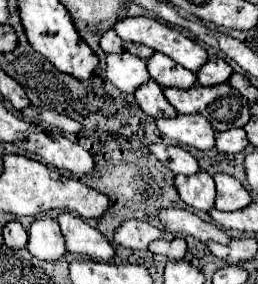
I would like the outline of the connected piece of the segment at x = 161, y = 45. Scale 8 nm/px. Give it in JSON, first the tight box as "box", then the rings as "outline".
{"box":[114,17,208,73],"outline":[[[150,17],[122,19],[116,23],[114,31],[120,39],[152,47],[194,73],[200,69],[200,65],[204,65],[204,61],[208,61],[208,51],[202,45]]]}

